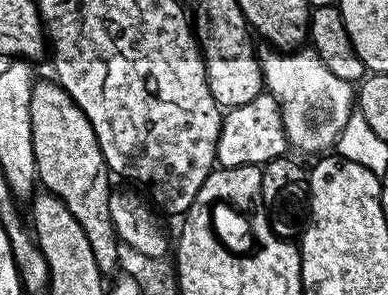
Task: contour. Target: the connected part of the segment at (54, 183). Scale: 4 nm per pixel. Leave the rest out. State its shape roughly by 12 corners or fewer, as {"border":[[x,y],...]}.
{"border":[[36,80],[30,128],[39,185],[82,224],[101,275],[120,240],[110,174],[90,120]]}

